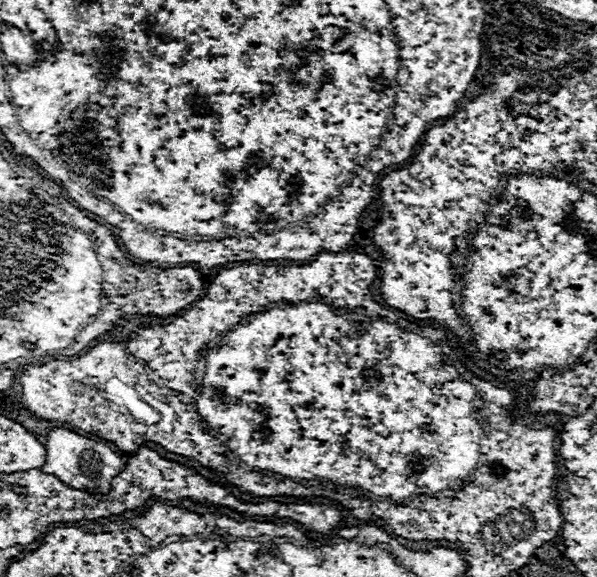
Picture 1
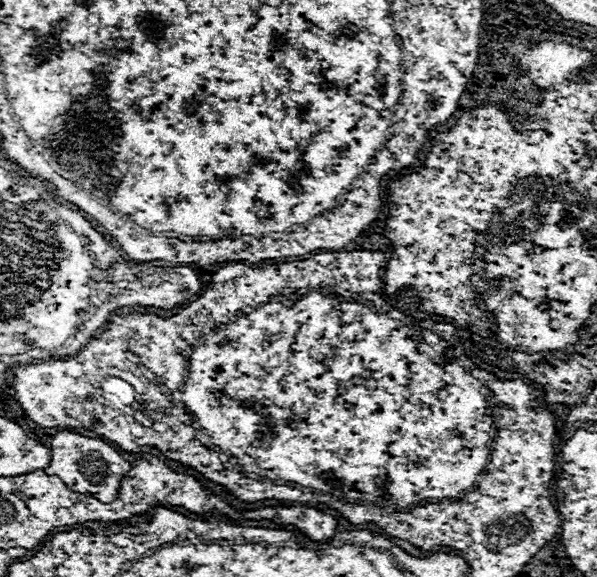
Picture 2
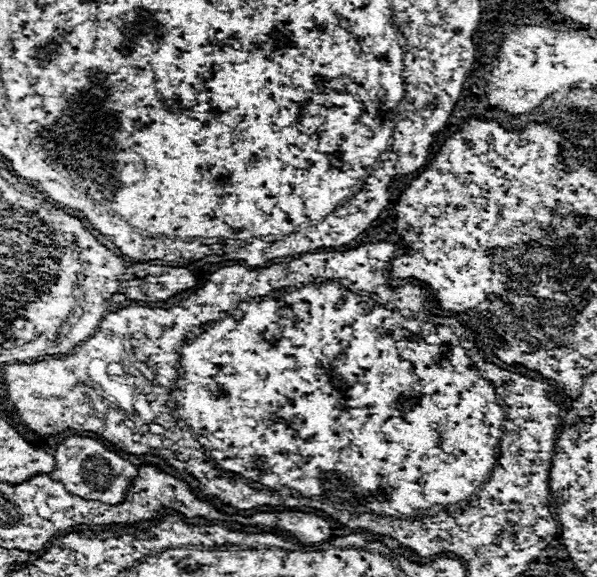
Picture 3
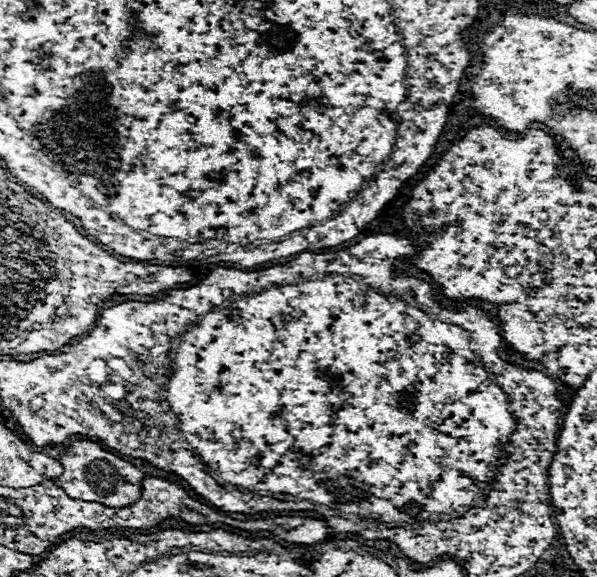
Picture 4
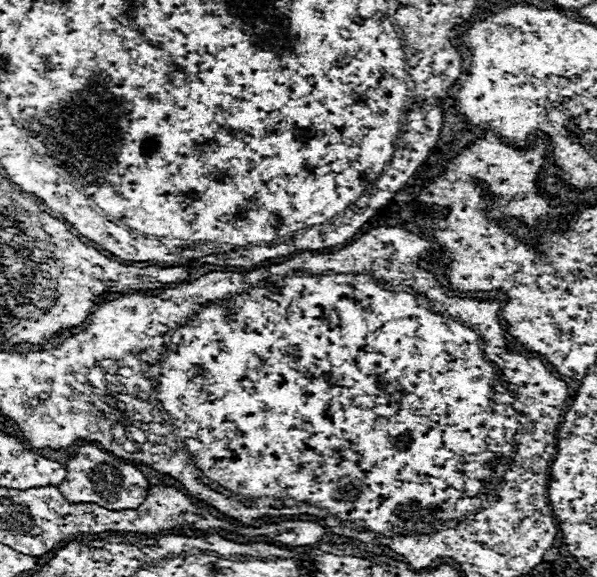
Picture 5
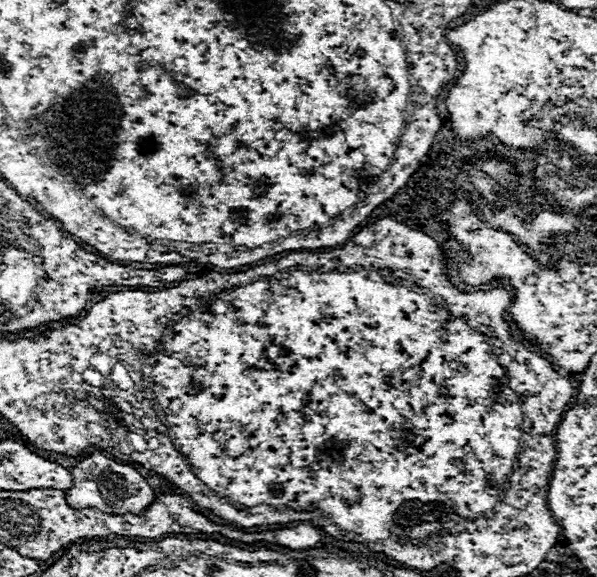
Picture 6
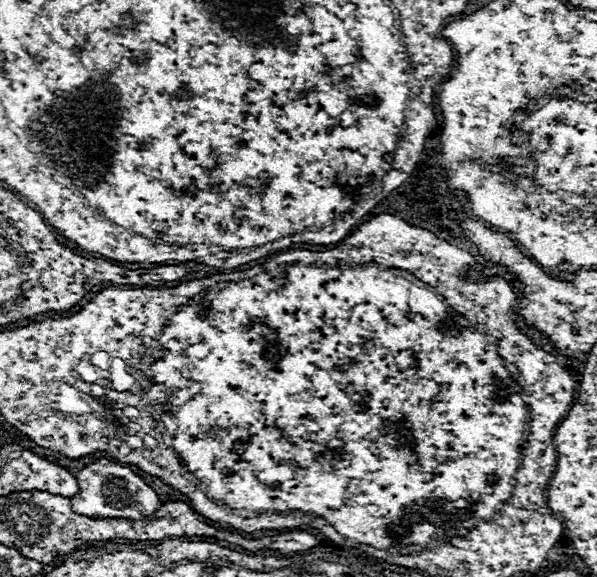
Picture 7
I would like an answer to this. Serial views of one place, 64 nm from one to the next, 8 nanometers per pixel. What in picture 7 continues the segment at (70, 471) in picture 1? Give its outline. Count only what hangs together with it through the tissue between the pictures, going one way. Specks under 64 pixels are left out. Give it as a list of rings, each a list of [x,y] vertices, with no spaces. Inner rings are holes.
[[[98,458],[96,462],[88,464],[76,474],[76,480],[80,484],[80,494],[74,496],[72,508],[74,512],[90,518],[130,518],[130,520],[142,520],[152,516],[160,510],[162,500],[160,496],[128,466],[122,466],[118,462],[110,462],[108,458]]]

